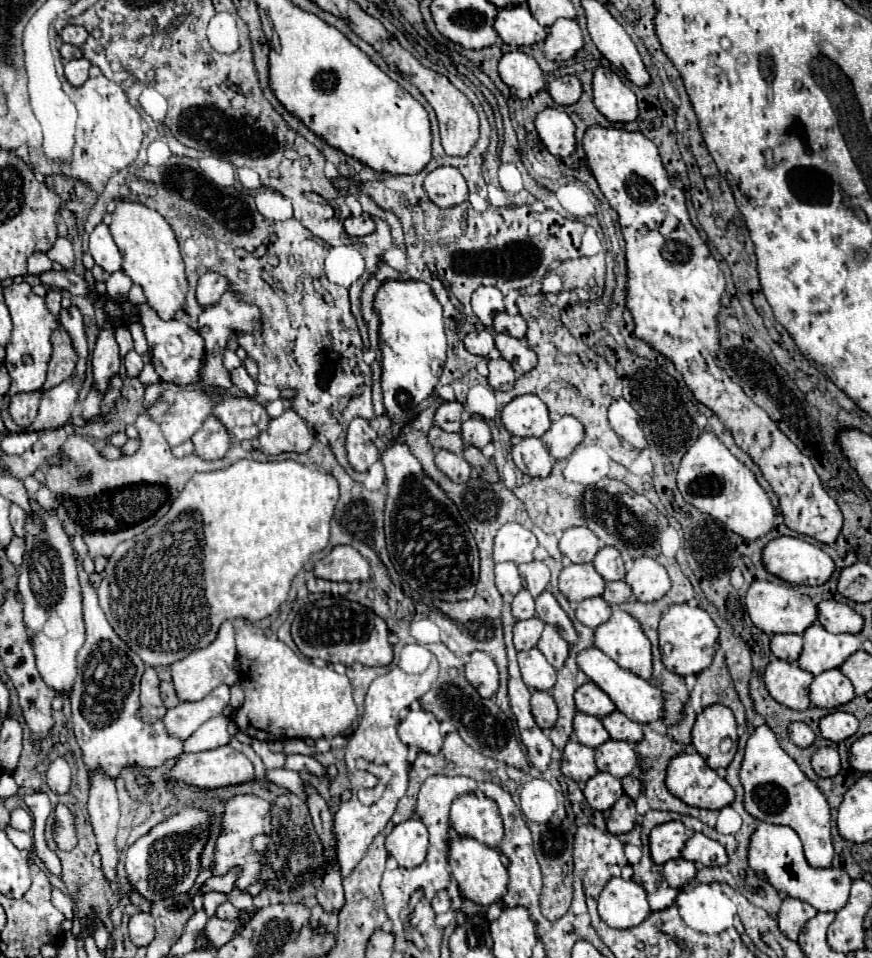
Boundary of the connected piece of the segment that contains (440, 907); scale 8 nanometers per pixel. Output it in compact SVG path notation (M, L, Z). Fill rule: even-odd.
M447 892L435 894L435 898L433 898L433 912L435 912L435 914L443 914L443 912L447 912L449 908L451 908L451 900L449 900Z

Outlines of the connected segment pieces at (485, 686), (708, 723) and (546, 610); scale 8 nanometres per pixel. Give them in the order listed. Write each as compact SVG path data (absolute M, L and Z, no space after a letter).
M473 652L465 666L467 680L477 688L483 698L491 698L499 688L499 670L493 658L485 652Z
M723 704L707 706L693 726L693 746L713 768L727 768L737 752L737 722Z
M543 592L541 596L535 598L535 610L537 610L537 616L545 624L555 626L559 630L559 634L569 644L575 644L577 642L577 632L573 628L573 622L569 620L569 616L565 614L565 610L559 606L559 602L555 600L555 596L551 592Z

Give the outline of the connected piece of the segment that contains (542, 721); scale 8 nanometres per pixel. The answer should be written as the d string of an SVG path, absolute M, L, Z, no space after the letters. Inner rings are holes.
M537 690L531 696L531 712L533 712L537 726L543 730L551 730L559 714L557 704L553 702L553 696L549 692L537 692Z

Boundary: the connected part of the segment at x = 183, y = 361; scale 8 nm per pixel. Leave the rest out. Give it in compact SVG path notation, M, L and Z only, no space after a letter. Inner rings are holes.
M147 304L139 306L139 314L141 314L141 322L145 328L147 342L149 342L149 352L153 358L157 356L155 370L161 376L161 380L173 382L177 386L187 386L187 384L199 382L201 380L201 366L203 366L203 358L205 358L203 338L195 330L191 330L185 322L161 320Z

